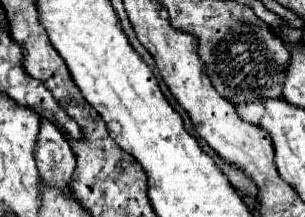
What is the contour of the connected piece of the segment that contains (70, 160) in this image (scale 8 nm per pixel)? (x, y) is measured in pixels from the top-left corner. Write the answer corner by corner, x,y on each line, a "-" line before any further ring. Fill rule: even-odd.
41,118
39,138
33,152
41,178
51,186
69,188
69,178
75,168
75,156
61,130
45,118

